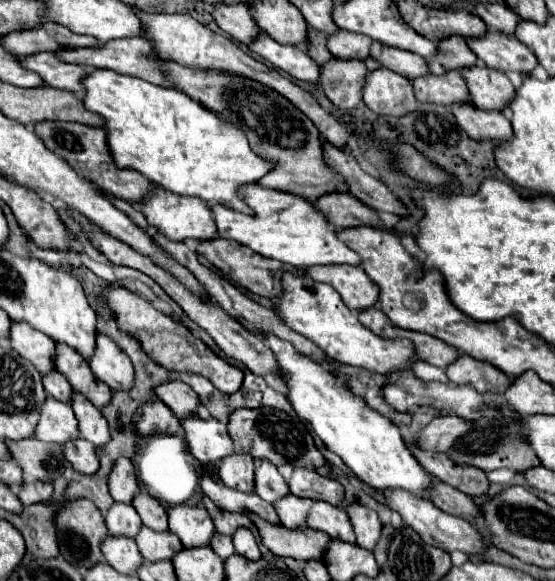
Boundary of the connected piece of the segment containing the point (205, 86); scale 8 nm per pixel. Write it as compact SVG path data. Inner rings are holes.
M169 60L161 64L181 92L241 128L247 134L251 148L261 154L261 158L273 160L277 164L273 172L261 178L261 186L293 192L297 196L305 196L307 200L315 200L329 192L349 192L349 186L345 184L343 176L333 172L323 160L323 144L319 130L297 108L293 120L293 104L289 104L289 100L285 100L281 94L273 92L271 88L265 88L263 84L257 84L255 80L221 76L221 72L189 72L189 68L181 68L179 64L173 64Z

